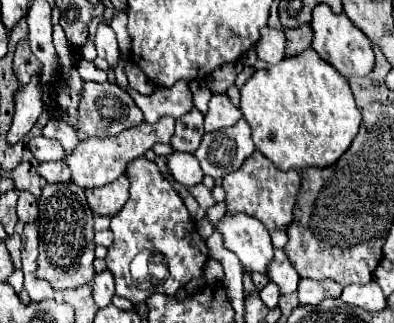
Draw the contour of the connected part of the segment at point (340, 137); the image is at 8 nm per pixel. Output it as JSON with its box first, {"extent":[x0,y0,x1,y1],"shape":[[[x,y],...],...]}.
{"extent":[240,49,362,171],"shape":[[[312,49],[256,71],[240,93],[240,109],[252,127],[256,149],[282,171],[336,163],[356,137],[362,119],[348,81]]]}

